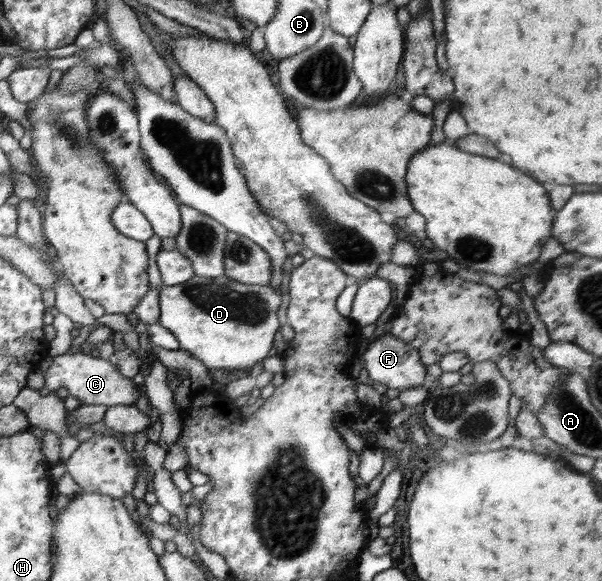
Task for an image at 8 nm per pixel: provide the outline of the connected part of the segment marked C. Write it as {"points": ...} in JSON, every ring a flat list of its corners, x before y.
{"points":[[79,352,71,355,66,353,55,357,53,363,44,373,45,385,39,391,41,396,47,396,51,391,59,388,67,388,69,395,75,396,82,405,105,405,105,406,129,406,135,405,143,392,141,387,121,375,117,367,109,361,85,355]]}

